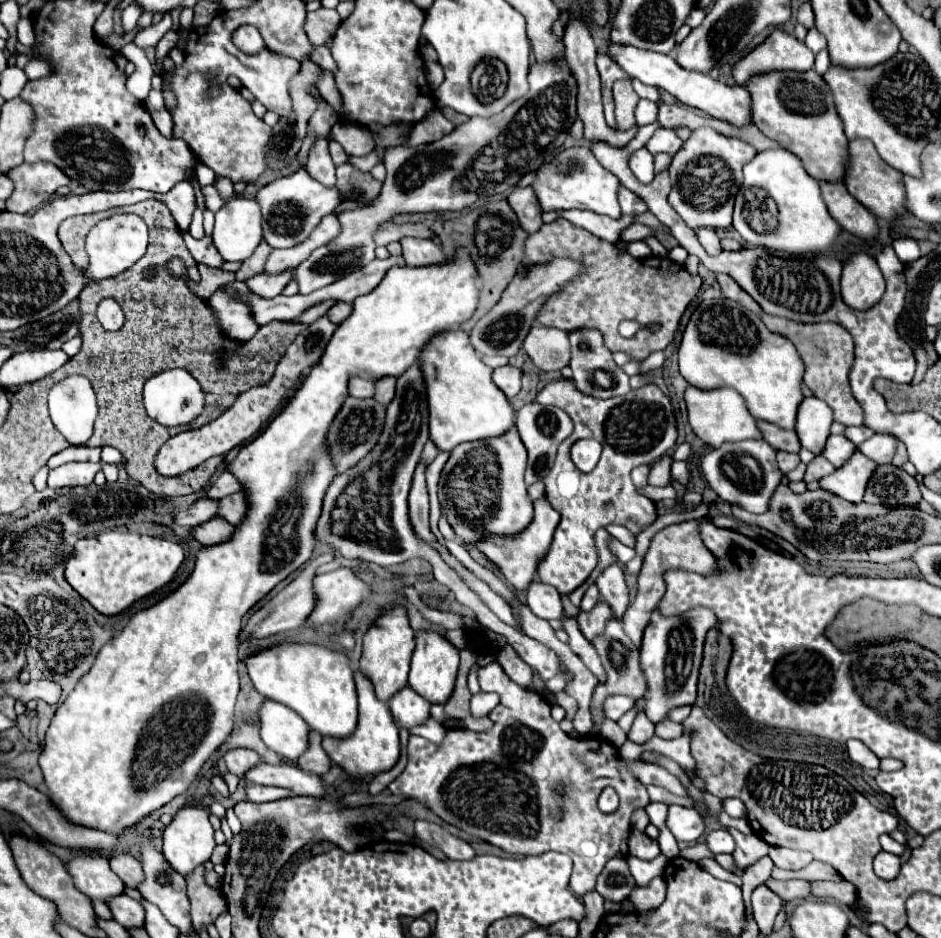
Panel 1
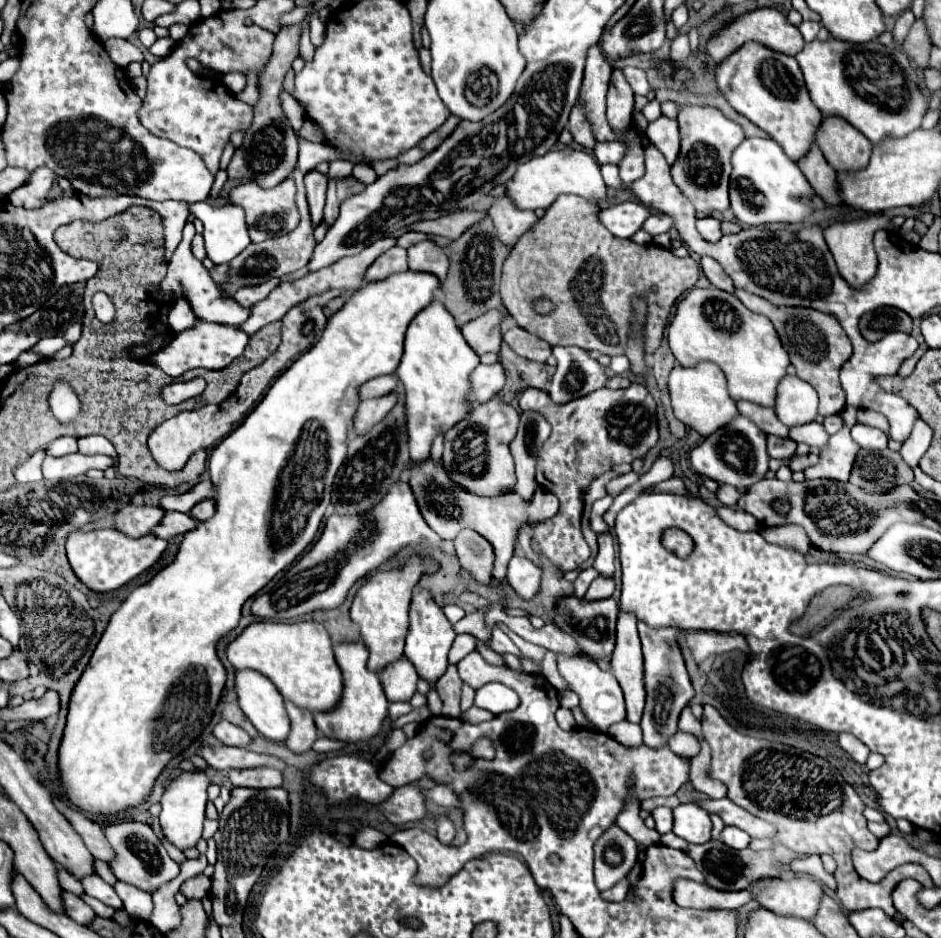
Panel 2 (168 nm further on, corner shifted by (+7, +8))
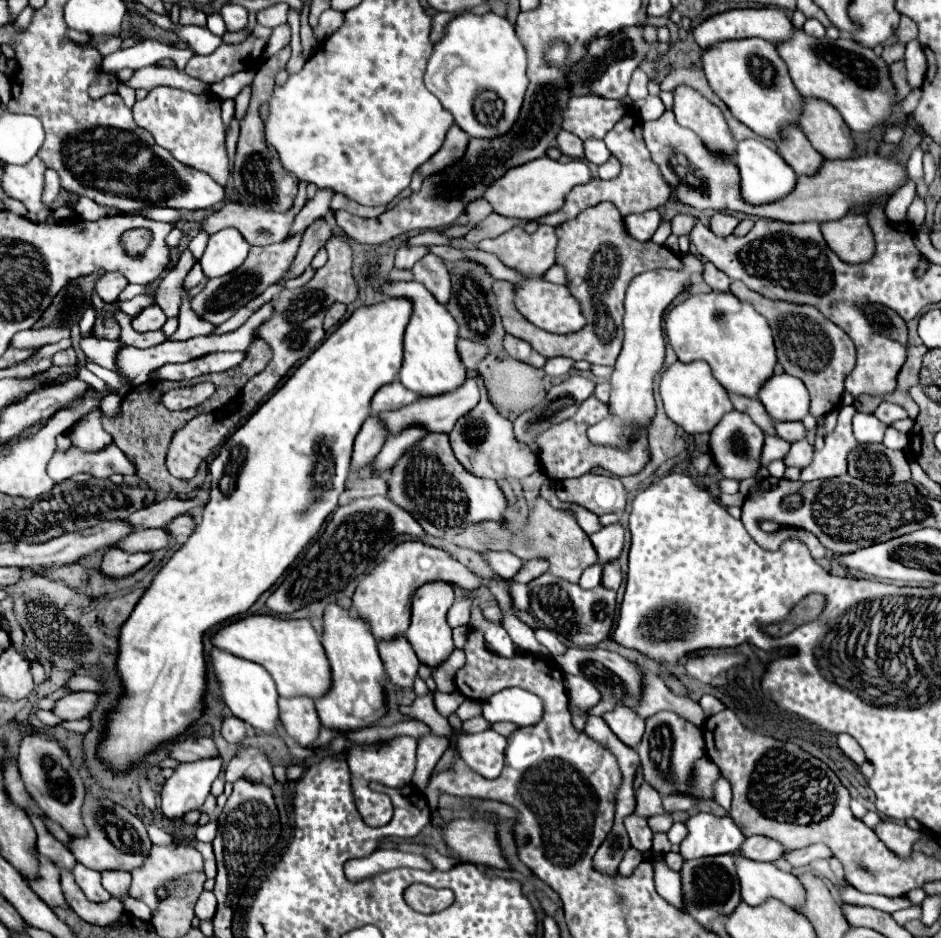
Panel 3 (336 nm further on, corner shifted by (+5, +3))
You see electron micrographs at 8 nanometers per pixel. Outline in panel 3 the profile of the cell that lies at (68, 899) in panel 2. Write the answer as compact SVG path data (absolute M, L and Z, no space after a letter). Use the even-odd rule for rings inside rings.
M40 856L40 880L30 882L30 888L48 906L52 906L52 908L70 908L68 902L62 896L62 890L60 890L60 874L58 874L56 866L44 856Z

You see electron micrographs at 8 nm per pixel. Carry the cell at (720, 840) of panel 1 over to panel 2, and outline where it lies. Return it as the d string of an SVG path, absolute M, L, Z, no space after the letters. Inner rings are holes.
M726 827L722 831L722 843L734 849L746 849L750 847L750 835L738 827Z

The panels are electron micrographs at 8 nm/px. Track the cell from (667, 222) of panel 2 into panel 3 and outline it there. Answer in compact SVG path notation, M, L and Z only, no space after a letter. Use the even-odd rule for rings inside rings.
M678 214L672 218L672 234L676 236L682 236L682 234L688 234L694 226L694 218L692 216L686 216L686 214Z

